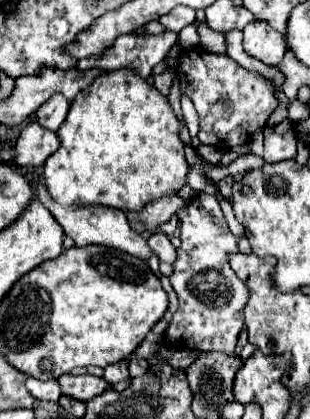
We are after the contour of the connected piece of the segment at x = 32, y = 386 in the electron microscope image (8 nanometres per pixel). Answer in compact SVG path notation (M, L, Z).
M29 376L27 382L25 382L25 386L39 400L53 400L53 402L57 402L59 396L61 396L61 386L59 386L57 380L43 382L43 380L37 380L37 378Z

